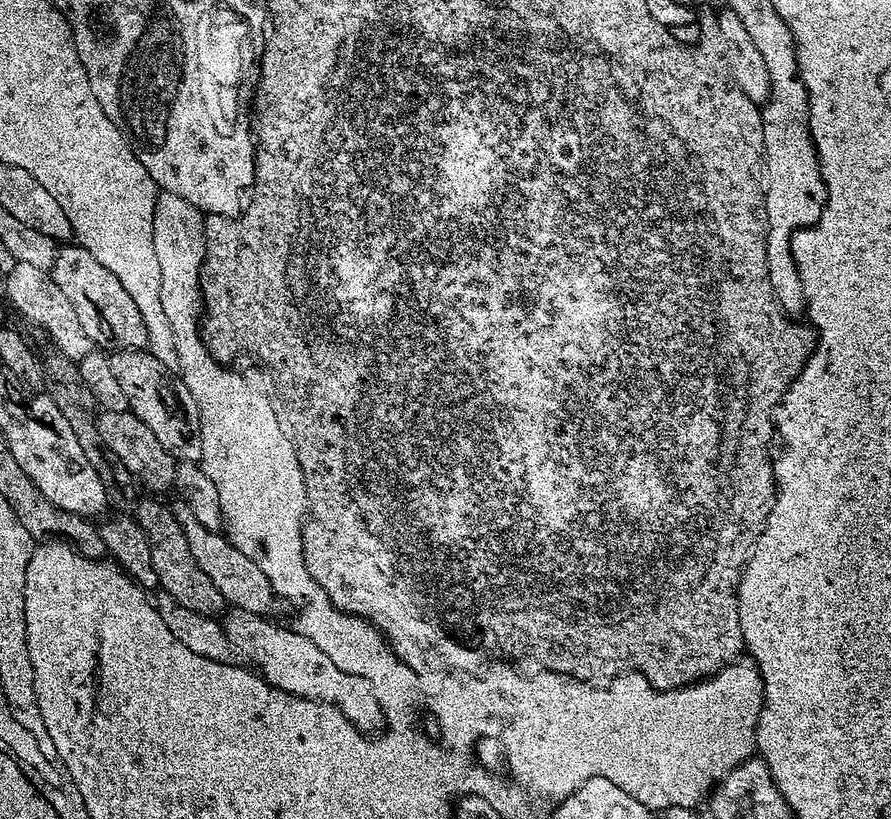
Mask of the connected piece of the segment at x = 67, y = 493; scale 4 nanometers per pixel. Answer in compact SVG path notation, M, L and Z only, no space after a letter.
M50 410L50 460L20 460L27 477L62 511L73 512L87 518L96 518L103 508L109 507L108 495L98 478L94 466L82 454L82 446L78 446L78 438L74 438L74 430L70 430L70 422L62 418L62 414Z

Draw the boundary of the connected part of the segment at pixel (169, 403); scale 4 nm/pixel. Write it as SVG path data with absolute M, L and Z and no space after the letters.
M138 348L116 350L108 356L108 360L111 373L126 394L127 411L134 413L142 422L146 422L146 427L154 434L154 438L158 438L158 442L162 442L165 450L175 456L177 461L199 461L202 454L202 426L198 418L198 406L190 390L178 386L170 369L162 362L158 362L158 358L154 358L147 350Z

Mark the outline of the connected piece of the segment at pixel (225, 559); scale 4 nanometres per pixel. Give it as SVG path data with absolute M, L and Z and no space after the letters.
M176 502L171 505L171 510L182 526L182 534L186 534L186 542L190 544L190 554L194 554L194 562L198 562L198 570L202 570L202 574L207 574L210 582L218 586L218 594L222 594L225 605L259 616L272 614L278 605L278 597L260 567L249 556L242 554L242 550L234 547L223 531L206 530L206 526L202 526L202 522L190 514L190 506Z

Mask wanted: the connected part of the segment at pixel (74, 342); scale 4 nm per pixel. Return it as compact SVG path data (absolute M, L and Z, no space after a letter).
M22 262L14 266L3 277L4 292L12 303L12 308L20 316L25 316L36 328L41 328L50 339L53 340L55 351L70 358L74 362L86 358L94 350L91 338L82 330L82 322L78 322L78 313L74 306L70 306L70 298L58 290L58 286L52 281L51 275L45 269L38 266L30 266L30 262Z

